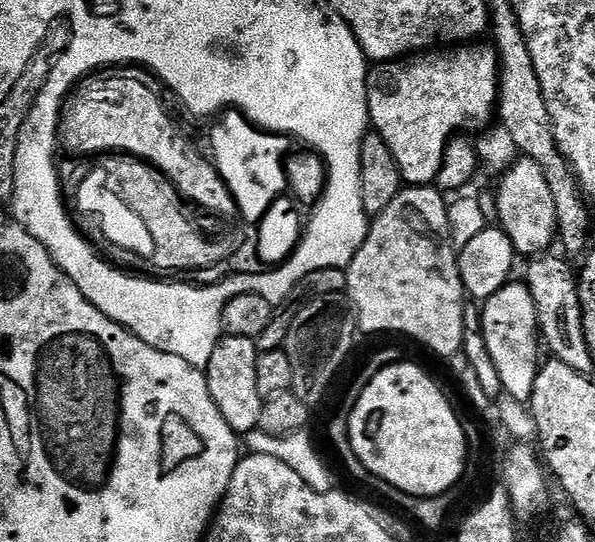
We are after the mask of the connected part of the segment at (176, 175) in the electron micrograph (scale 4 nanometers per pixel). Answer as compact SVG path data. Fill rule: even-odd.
M96 75L91 79L85 80L83 83L77 84L75 88L71 90L70 96L65 100L60 111L60 131L58 134L58 141L61 146L64 145L72 153L100 153L96 155L120 155L124 154L130 157L135 157L141 161L146 161L148 164L153 165L154 168L160 173L164 173L170 180L172 180L172 186L180 192L181 198L185 202L191 203L193 201L196 205L201 205L204 209L209 209L212 213L217 213L220 217L236 217L238 210L236 208L236 201L232 198L232 193L228 190L228 184L220 177L219 171L216 169L215 164L207 156L204 157L183 137L182 134L176 130L174 122L168 118L168 113L164 110L164 105L160 102L160 97L151 89L148 85L116 85L116 81L112 77L100 77L104 75Z

